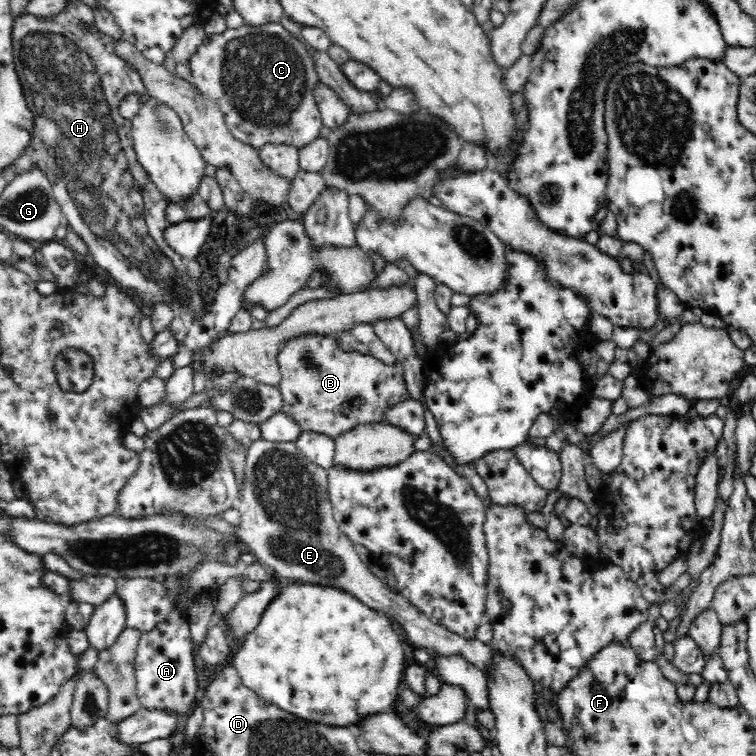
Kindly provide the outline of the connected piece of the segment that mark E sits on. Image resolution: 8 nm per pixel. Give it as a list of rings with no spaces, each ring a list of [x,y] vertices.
[[[261,438],[247,448],[245,458],[245,477],[239,490],[237,510],[242,522],[236,527],[234,537],[250,546],[250,553],[257,559],[256,562],[270,566],[274,570],[275,578],[292,578],[297,583],[328,586],[342,589],[352,594],[360,602],[370,606],[392,620],[397,620],[406,630],[409,645],[414,648],[428,650],[432,654],[444,656],[460,656],[467,663],[474,665],[488,676],[493,669],[496,652],[479,639],[467,639],[460,634],[450,632],[446,626],[432,622],[417,606],[414,606],[404,595],[397,591],[392,592],[388,586],[376,578],[370,567],[361,562],[352,542],[342,532],[338,522],[334,519],[329,488],[329,471],[313,462],[310,462],[295,445],[295,442],[268,442]]]

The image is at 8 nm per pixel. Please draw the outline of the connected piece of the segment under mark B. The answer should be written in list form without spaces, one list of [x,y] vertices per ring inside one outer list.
[[[305,334],[286,341],[278,353],[277,363],[281,372],[278,386],[282,393],[281,412],[292,418],[301,431],[317,432],[335,439],[358,425],[386,423],[386,411],[411,398],[402,362],[386,363],[372,354],[349,350],[349,347],[340,346],[334,336]]]

